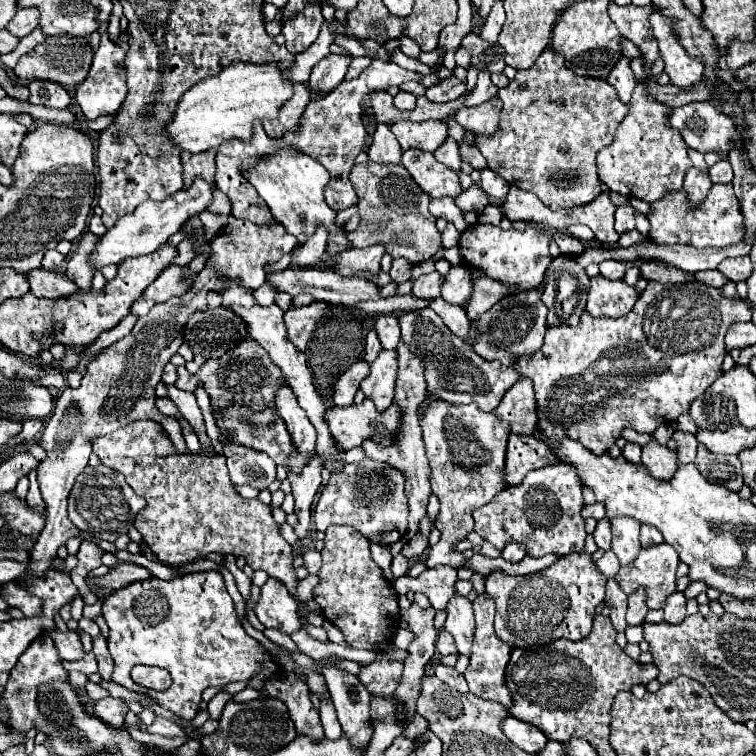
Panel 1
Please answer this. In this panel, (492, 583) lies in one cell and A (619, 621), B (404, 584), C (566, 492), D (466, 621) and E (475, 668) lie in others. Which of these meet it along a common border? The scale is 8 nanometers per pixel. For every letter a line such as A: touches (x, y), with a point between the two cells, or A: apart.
A: touches (605, 590)
B: apart
C: touches (571, 553)
D: apart
E: touches (493, 621)

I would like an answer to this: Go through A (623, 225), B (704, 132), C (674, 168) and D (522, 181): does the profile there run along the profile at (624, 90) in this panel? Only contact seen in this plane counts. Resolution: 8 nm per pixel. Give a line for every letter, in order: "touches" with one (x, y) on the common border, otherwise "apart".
A: apart
B: apart
C: touches (632, 91)
D: touches (616, 91)

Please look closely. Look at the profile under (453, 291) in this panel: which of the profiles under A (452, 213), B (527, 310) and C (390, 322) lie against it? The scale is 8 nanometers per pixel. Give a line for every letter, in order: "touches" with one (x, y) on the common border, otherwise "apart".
A: apart
B: apart
C: apart

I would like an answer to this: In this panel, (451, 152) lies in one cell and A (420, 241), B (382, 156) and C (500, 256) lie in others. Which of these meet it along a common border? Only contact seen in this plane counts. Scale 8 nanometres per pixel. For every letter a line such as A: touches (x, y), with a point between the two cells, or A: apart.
A: apart
B: apart
C: apart

